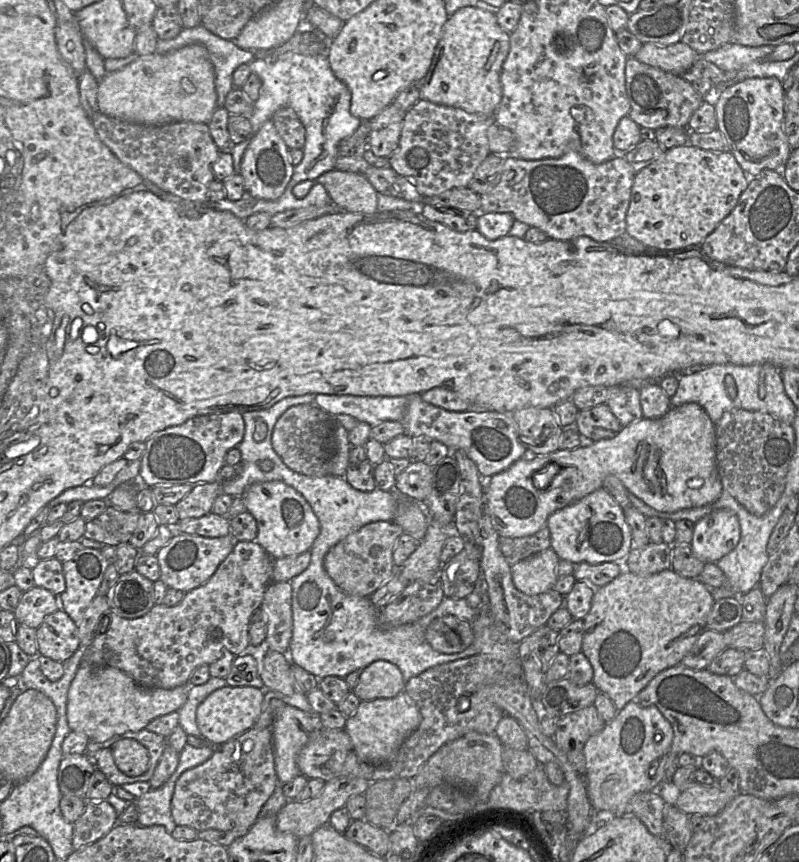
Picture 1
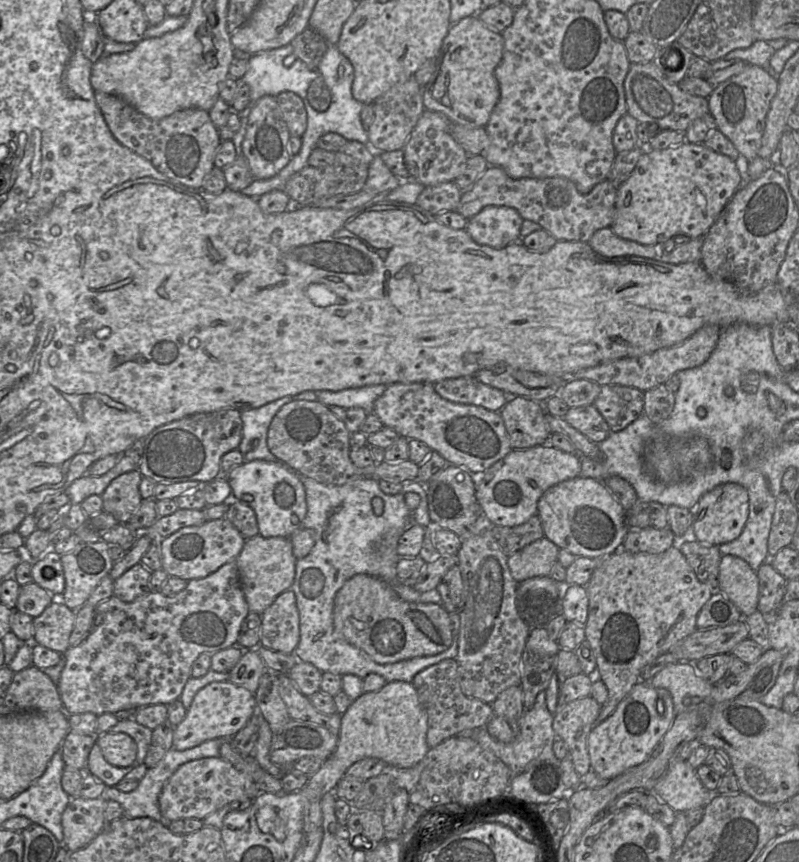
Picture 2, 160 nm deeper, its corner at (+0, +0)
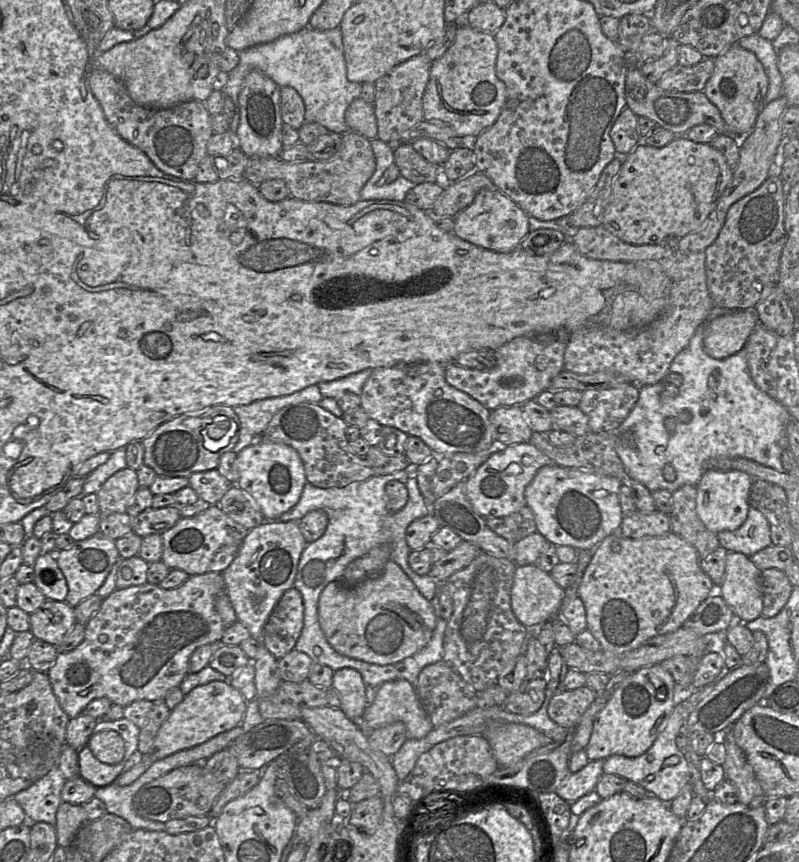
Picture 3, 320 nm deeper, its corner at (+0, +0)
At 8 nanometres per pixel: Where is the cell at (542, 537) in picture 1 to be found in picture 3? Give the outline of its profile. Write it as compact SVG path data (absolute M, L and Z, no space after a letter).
M524 506L508 516L486 518L485 521L494 533L512 544L537 532L534 514L528 506Z

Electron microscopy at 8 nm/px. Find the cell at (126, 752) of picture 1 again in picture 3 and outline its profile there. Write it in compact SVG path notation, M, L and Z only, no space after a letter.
M114 730L93 732L87 746L96 759L109 765L121 762L125 754L125 742Z

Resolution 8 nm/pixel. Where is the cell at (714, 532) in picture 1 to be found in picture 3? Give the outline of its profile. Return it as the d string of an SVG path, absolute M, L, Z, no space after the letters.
M709 470L696 485L696 512L705 527L718 534L737 530L746 520L750 508L750 489L754 478L738 470Z

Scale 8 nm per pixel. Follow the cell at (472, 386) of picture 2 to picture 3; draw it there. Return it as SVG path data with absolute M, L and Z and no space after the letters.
M556 332L552 336L517 337L494 351L496 364L493 368L482 371L450 363L445 366L445 380L490 411L498 407L522 405L550 390L552 380L564 370L568 340L566 332Z

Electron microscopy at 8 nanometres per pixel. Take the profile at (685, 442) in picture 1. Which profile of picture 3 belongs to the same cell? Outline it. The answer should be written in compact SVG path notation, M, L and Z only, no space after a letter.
M518 443L494 452L465 480L465 493L474 510L483 518L500 518L526 506L524 492L537 471L552 461L533 444Z

